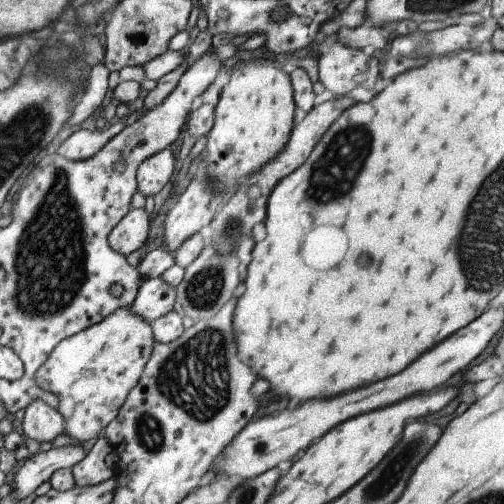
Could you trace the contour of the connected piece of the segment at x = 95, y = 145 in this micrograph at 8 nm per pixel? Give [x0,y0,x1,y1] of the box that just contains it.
[54,122,124,161]

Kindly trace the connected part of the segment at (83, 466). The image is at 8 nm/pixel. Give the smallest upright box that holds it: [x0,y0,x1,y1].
[70,435,113,486]

